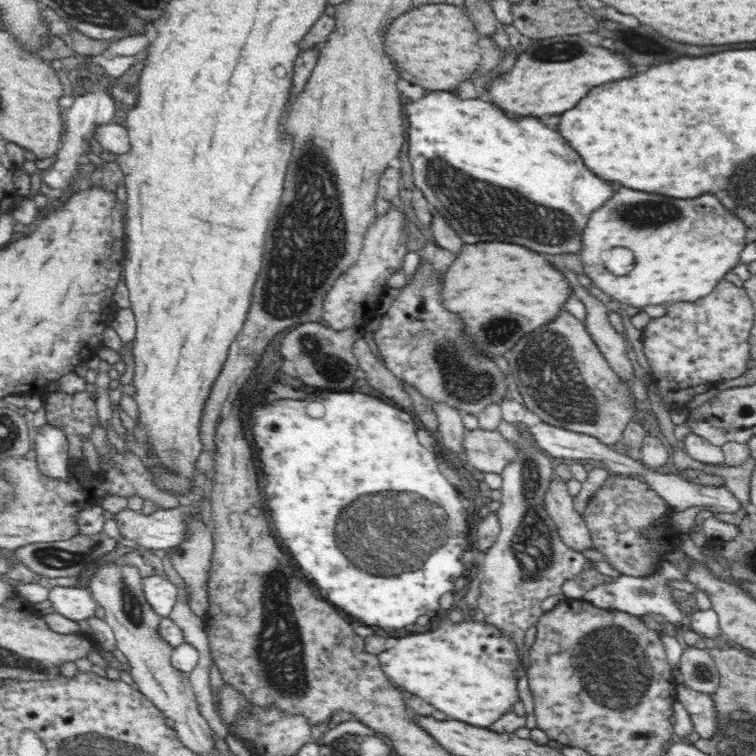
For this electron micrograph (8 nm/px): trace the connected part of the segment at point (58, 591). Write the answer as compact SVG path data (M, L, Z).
M50 587L48 601L52 603L54 613L81 623L94 617L98 607L93 594L84 587Z

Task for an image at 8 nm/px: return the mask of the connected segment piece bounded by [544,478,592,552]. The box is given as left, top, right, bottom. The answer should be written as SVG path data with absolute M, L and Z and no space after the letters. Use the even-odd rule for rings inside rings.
M551 478L549 488L546 489L544 496L545 509L548 516L553 519L558 529L560 539L573 550L582 552L586 549L592 548L592 540L589 534L589 528L586 521L581 517L581 514L574 509L572 503L573 496L568 493L565 481L558 480L558 478Z

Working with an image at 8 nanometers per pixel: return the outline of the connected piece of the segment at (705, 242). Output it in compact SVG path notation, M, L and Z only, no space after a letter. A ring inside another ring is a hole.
M620 186L602 210L594 210L594 218L590 218L586 230L582 230L582 254L579 254L579 259L583 273L592 284L623 307L634 306L642 311L646 306L666 307L670 302L694 302L710 294L724 275L740 264L739 258L746 246L744 236L747 227L722 210L722 204L710 194L680 200ZM706 210L726 218L722 234L704 238L696 232L696 220L700 212ZM618 246L632 250L636 257L630 275L614 276L604 268L602 252Z

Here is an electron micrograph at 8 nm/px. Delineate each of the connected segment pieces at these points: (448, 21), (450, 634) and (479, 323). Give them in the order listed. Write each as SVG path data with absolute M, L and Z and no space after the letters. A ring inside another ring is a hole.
M422 6L402 14L386 32L385 51L394 60L400 78L430 90L450 90L468 80L480 64L482 50L478 46L478 30L460 6Z
M464 622L464 624L460 624L460 626L440 626L440 628L436 628L434 632L430 632L430 634L414 634L414 636L406 636L406 638L400 638L398 642L396 642L396 646L394 648L390 648L390 650L386 650L386 652L382 652L378 658L380 658L380 662L382 662L382 668L384 668L384 672L390 676L390 682L394 682L394 684L398 684L398 686L402 686L404 690L408 690L408 692L412 692L412 694L416 694L416 696L420 696L420 698L424 698L428 704L432 704L434 708L438 708L438 710L442 710L444 714L448 714L448 716L452 716L452 718L456 718L456 720L462 720L462 722L468 722L468 724L472 724L472 726L490 726L494 720L498 720L498 716L502 714L502 712L506 712L514 702L516 702L516 698L519 699L518 696L518 680L517 676L514 678L512 676L512 668L514 671L517 670L516 662L519 663L519 657L517 653L514 652L516 650L516 645L508 635L502 635L500 633L500 627L493 626L492 623L486 622L486 624L476 624L476 622Z
M486 242L486 244L466 244L460 249L456 260L450 266L445 267L446 272L442 277L442 288L440 290L442 305L446 309L458 310L462 318L466 318L466 330L470 330L470 338L478 342L478 350L486 350L490 358L505 356L514 348L514 342L518 342L518 334L506 336L502 334L502 326L498 324L502 320L512 320L510 316L526 318L518 320L522 332L536 330L538 326L546 326L546 322L552 322L552 316L556 316L562 310L562 304L570 296L570 288L560 272L556 272L548 262L532 250L526 250L518 244L506 244L506 242Z

